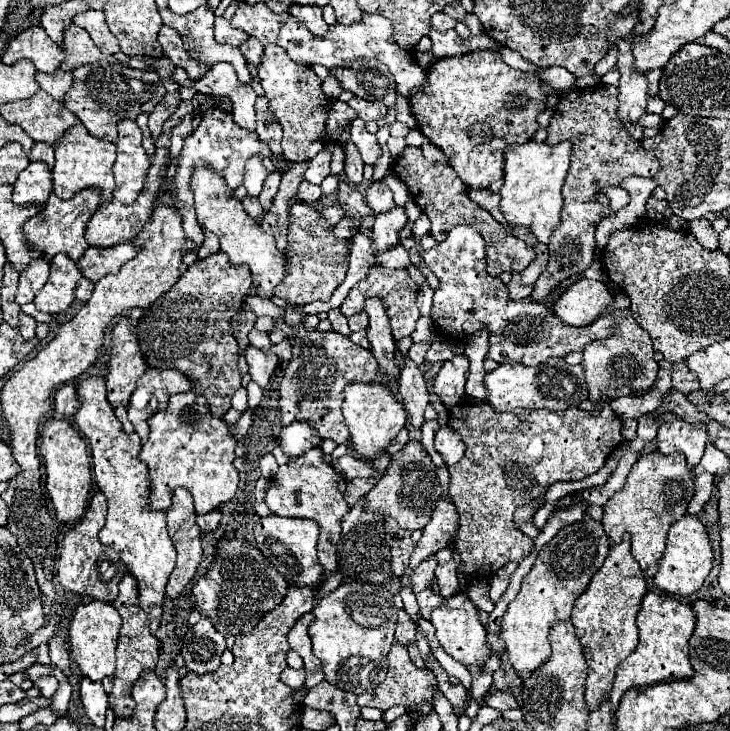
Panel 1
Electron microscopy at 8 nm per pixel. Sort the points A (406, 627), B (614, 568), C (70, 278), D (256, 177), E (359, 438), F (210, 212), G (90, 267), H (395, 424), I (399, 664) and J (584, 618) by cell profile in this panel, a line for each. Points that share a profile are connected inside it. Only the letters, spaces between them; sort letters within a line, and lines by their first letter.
A
B J
C
D
E H
F
G
I

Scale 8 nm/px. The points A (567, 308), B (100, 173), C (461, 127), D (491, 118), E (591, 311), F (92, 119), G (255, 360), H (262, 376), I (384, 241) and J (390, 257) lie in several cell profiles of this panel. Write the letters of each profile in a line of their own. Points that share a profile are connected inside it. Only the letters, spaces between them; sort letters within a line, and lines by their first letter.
A E
B
C D
F
G H
I
J

